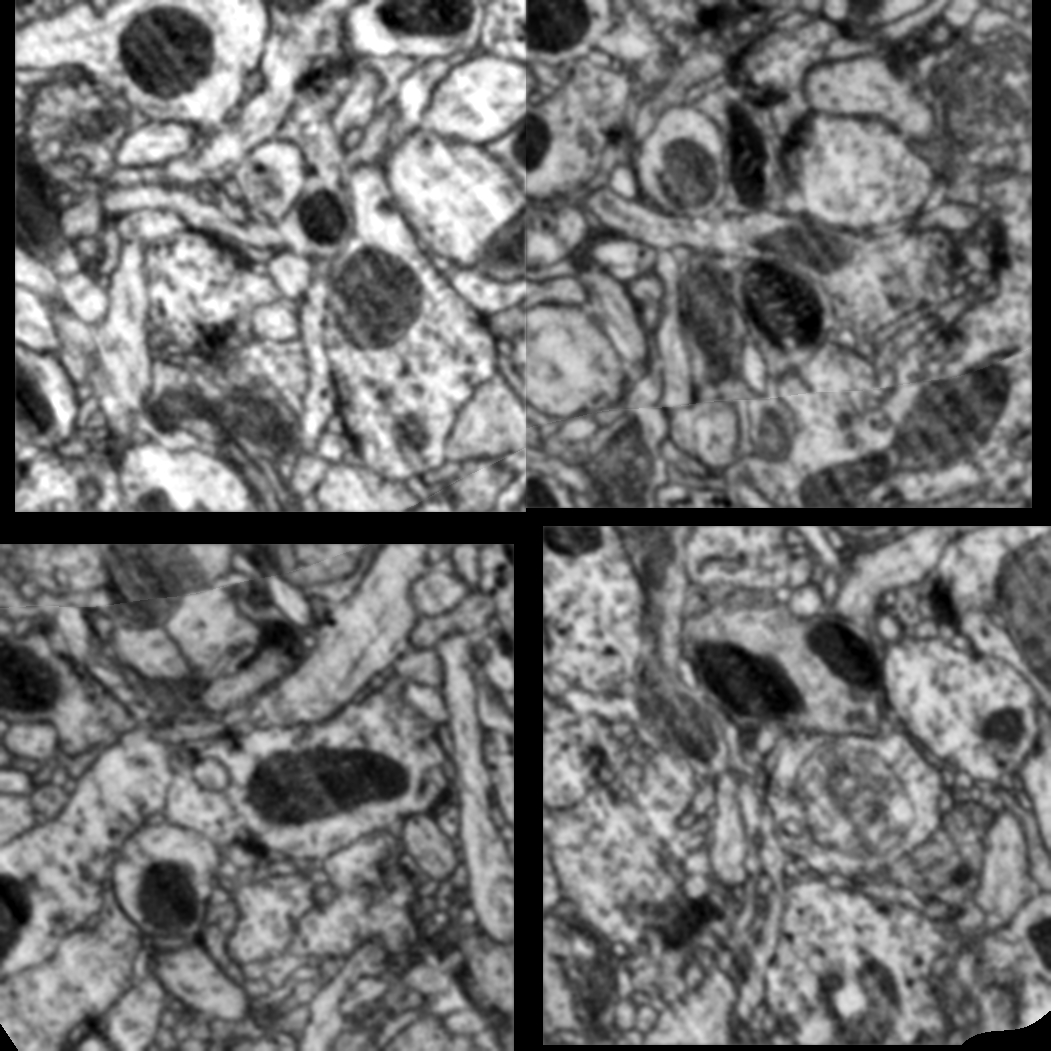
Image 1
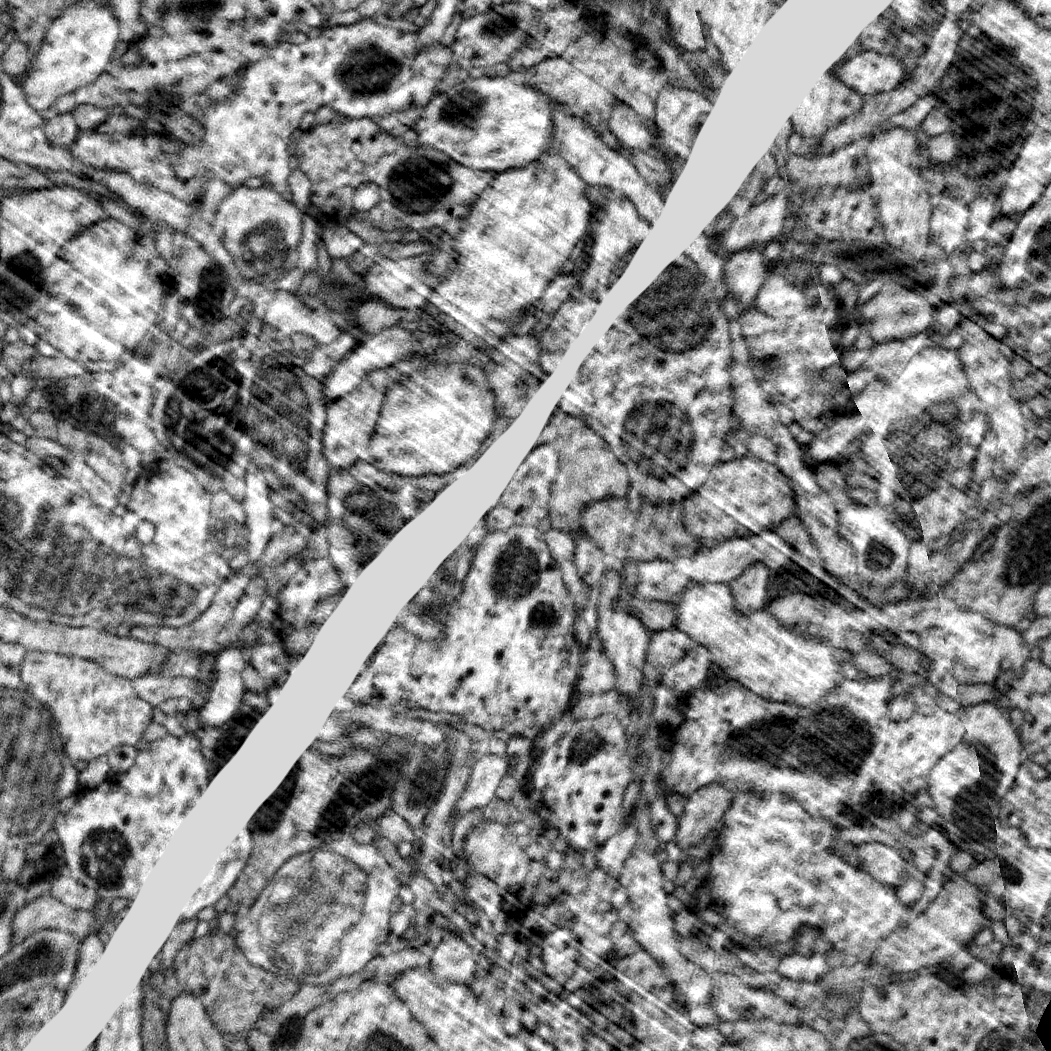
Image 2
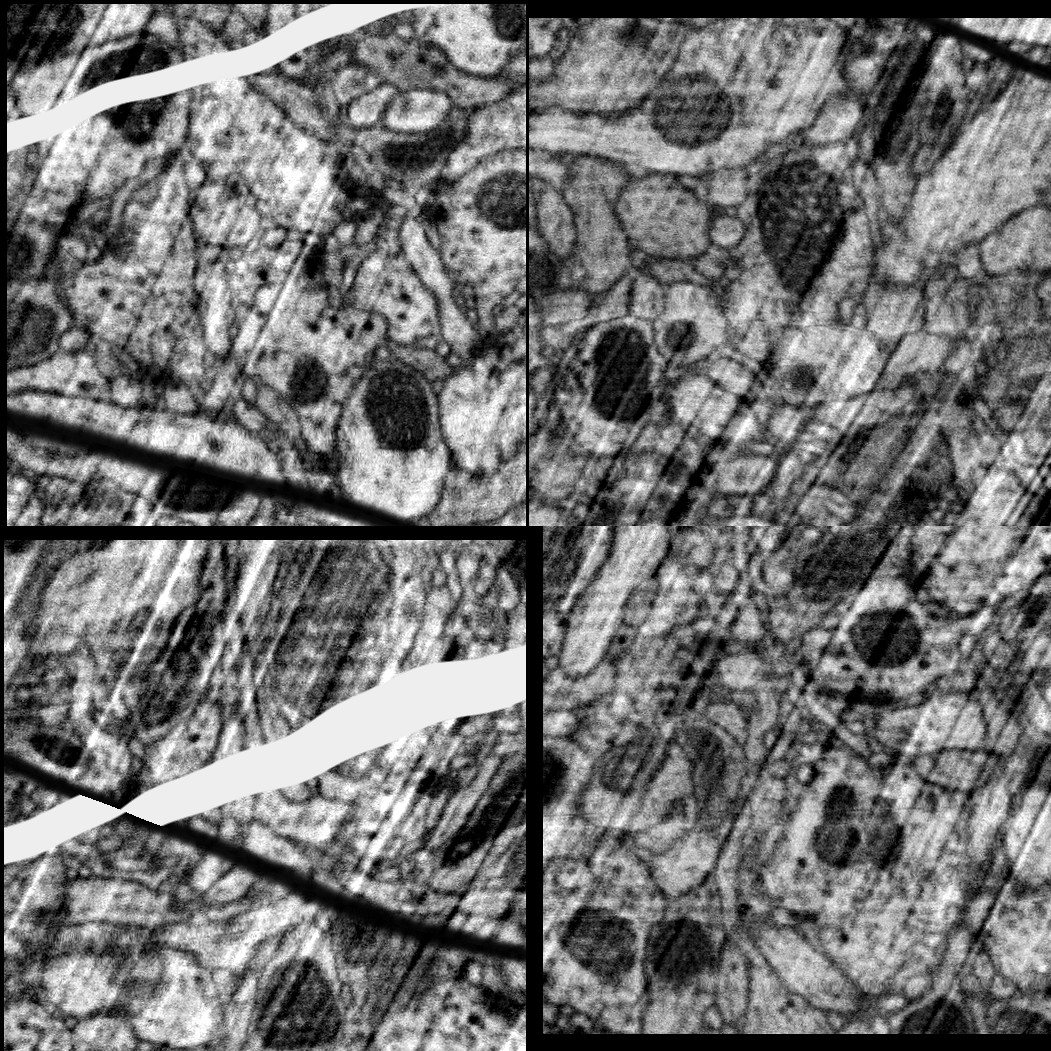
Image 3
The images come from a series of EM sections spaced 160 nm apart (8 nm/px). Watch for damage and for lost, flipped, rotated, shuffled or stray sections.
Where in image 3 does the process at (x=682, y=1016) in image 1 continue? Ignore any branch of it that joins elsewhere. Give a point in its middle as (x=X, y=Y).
(x=104, y=1048)

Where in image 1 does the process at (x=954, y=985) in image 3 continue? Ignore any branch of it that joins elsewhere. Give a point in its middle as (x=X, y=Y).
(x=133, y=1017)

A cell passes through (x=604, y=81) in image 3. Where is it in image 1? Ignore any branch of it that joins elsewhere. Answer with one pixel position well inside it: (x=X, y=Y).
(x=494, y=422)

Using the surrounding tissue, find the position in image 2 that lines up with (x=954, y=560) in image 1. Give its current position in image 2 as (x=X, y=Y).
(x=104, y=676)

